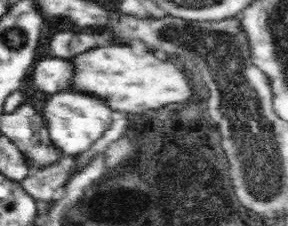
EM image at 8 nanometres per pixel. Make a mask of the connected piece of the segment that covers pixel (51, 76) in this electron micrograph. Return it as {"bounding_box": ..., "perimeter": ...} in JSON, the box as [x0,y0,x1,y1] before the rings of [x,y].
{"bounding_box":[31,56,76,94],"perimeter":[[[46,56],[35,63],[31,76],[33,83],[46,94],[72,90],[76,67],[70,59]]]}

